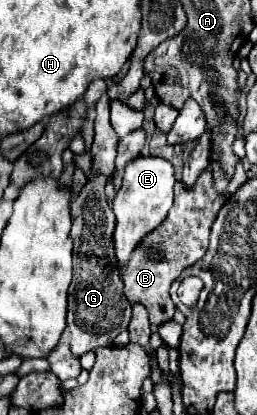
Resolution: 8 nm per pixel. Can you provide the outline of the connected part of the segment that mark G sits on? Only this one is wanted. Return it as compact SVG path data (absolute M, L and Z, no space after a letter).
M103 95L95 105L95 141L91 147L93 175L71 203L73 281L69 287L67 329L71 331L71 351L75 357L81 357L87 351L95 351L101 345L113 345L115 337L125 331L131 321L131 303L123 293L123 281L119 277L119 265L115 261L115 215L103 193L105 183L109 183L109 175L115 171L115 149L119 141L117 133L109 123L109 103L111 99Z

